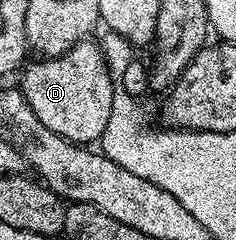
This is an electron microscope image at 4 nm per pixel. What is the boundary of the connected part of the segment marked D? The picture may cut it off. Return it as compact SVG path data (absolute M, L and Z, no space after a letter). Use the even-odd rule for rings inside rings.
M83 40L77 42L67 54L38 61L42 62L31 61L21 71L20 89L32 112L36 112L40 124L70 142L97 143L106 133L108 120L116 113L116 82L110 79L110 70L106 67L101 48L94 40Z

